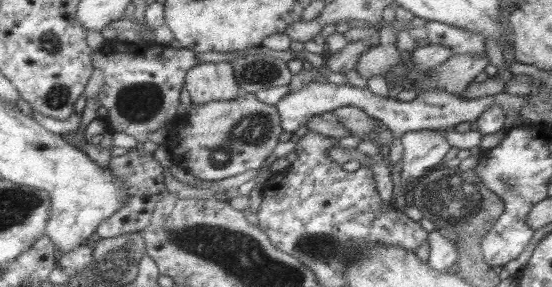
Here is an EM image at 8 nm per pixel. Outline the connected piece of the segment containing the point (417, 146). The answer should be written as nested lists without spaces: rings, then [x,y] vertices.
[[[430,129],[410,131],[399,135],[403,145],[403,167],[401,169],[402,188],[415,184],[421,176],[429,174],[451,150],[445,139],[444,130]]]

